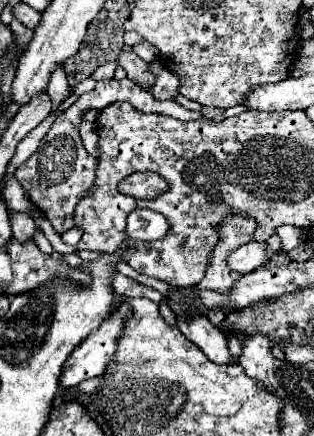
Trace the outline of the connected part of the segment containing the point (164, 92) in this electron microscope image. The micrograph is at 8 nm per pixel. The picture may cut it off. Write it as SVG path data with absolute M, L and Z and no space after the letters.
M151 63L153 65L153 73L157 75L155 85L151 87L151 93L155 99L175 99L175 95L179 93L179 77L173 75L173 71L165 69L159 63Z

